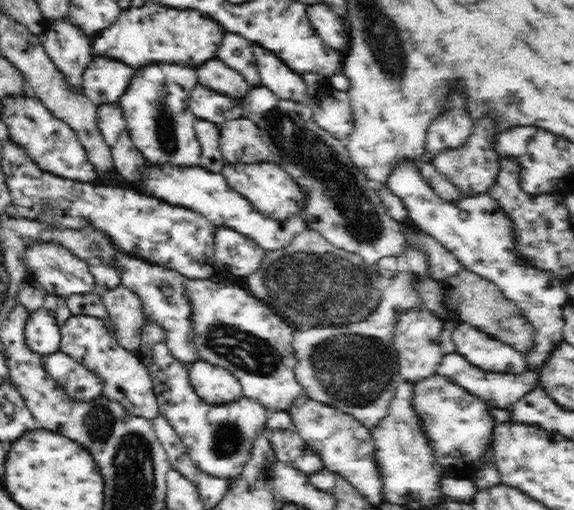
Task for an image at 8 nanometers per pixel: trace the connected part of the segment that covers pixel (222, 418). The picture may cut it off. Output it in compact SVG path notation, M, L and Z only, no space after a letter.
M145 317L140 336L139 357L152 378L153 392L158 408L177 429L179 437L187 443L191 459L201 470L221 478L243 472L245 464L255 450L255 442L268 431L268 413L261 401L243 397L227 405L208 403L197 393L189 375L189 363L177 359L167 344L167 333L159 319Z

